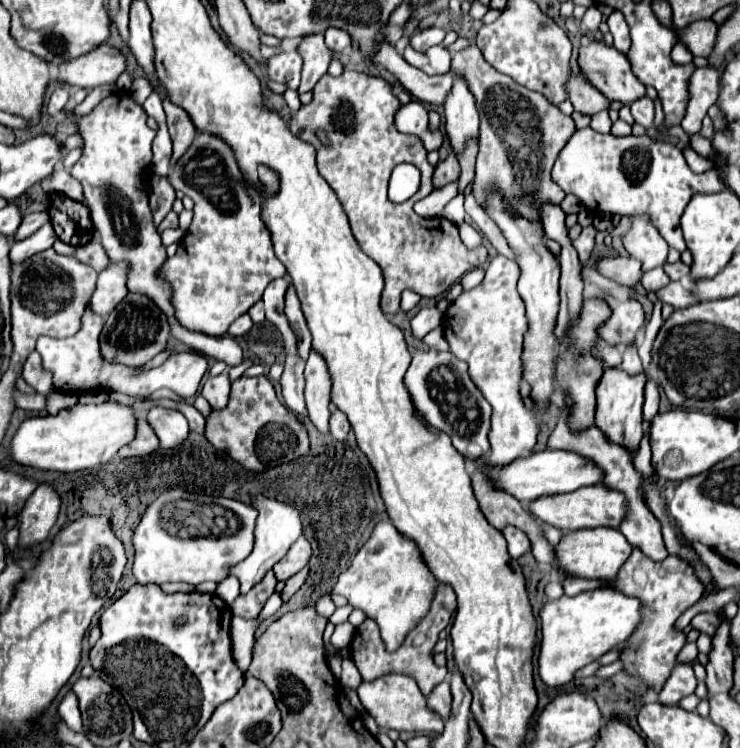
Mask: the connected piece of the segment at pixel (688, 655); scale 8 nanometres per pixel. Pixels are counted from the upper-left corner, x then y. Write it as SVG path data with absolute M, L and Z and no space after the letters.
M687 643L677 655L678 663L691 663L697 659L698 648L696 643Z

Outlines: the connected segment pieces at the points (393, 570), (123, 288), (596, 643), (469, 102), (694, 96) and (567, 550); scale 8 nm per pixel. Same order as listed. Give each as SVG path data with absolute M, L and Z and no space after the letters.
M379 522L369 542L357 552L349 568L339 574L331 594L345 596L351 606L361 608L381 628L381 638L389 652L397 650L407 632L427 614L437 578L427 568L417 546L407 536L399 534L393 524Z
M109 262L97 278L97 288L91 296L91 308L107 316L127 296L127 262Z
M595 588L595 590L581 592L577 596L561 596L553 602L547 602L541 610L541 656L539 656L539 666L537 666L541 680L547 686L569 684L575 678L577 670L599 660L609 650L623 646L627 638L631 638L631 634L635 634L637 626L641 626L643 622L641 608L643 604L639 602L639 598L625 596L623 592L611 590L611 588Z
M455 78L453 90L449 92L445 106L445 134L455 150L461 154L469 140L477 138L479 134L479 114L475 110L473 94L467 90L467 84L461 78Z
M697 68L687 82L689 102L685 110L685 122L681 128L687 134L697 134L701 128L701 120L707 114L707 108L717 102L719 96L719 74L711 68Z
M585 528L565 534L555 548L555 556L559 558L559 566L569 574L579 578L611 580L621 570L623 562L627 562L631 556L631 544L615 528Z

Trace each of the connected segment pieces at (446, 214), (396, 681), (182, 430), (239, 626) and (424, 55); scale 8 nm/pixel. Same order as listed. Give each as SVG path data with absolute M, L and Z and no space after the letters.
M463 194L455 196L445 208L443 208L443 218L451 220L453 224L461 224L463 222L463 216L465 216L465 210L463 210Z
M385 674L383 678L377 678L375 682L363 682L357 688L357 694L361 698L361 704L365 710L375 718L377 726L399 732L443 732L443 718L439 714L427 710L427 698L419 690L417 682L407 674Z
M151 406L147 412L147 422L161 440L163 450L179 448L189 438L187 418L179 410L169 410L163 406Z
M233 616L231 622L231 640L233 640L233 658L241 670L247 670L251 664L249 652L255 644L255 630L257 620L243 620L239 616Z
M407 44L403 58L407 58L407 62L411 62L411 66L423 70L429 76L447 74L451 70L451 52L443 46L433 46L427 52L417 52Z

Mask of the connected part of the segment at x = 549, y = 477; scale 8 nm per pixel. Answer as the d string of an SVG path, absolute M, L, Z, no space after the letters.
M543 450L529 454L527 458L519 458L503 468L487 468L487 474L497 482L499 488L513 494L523 506L531 504L535 498L541 496L555 496L555 494L567 494L571 490L583 488L583 486L595 486L603 482L603 470L595 466L589 458L583 458L575 452L565 450Z

